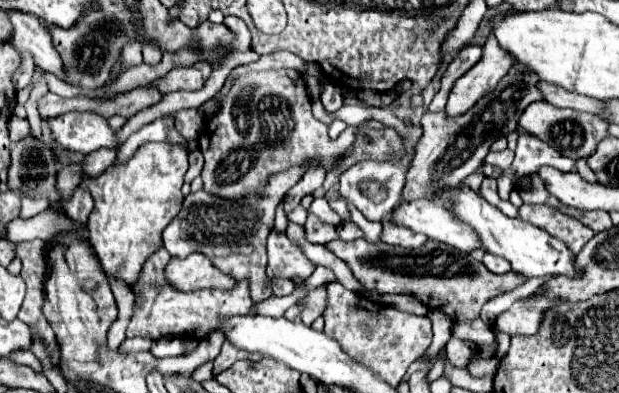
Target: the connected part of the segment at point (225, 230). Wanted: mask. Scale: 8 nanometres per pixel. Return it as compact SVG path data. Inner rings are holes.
M291 168L287 172L279 172L271 176L265 192L261 198L247 196L243 200L219 200L203 190L189 194L183 202L179 216L163 230L163 246L175 258L187 258L189 254L201 252L225 274L233 276L237 282L249 282L249 294L253 302L265 300L271 296L271 280L265 274L267 266L267 252L265 240L273 228L275 208L285 192L299 180L303 168Z

